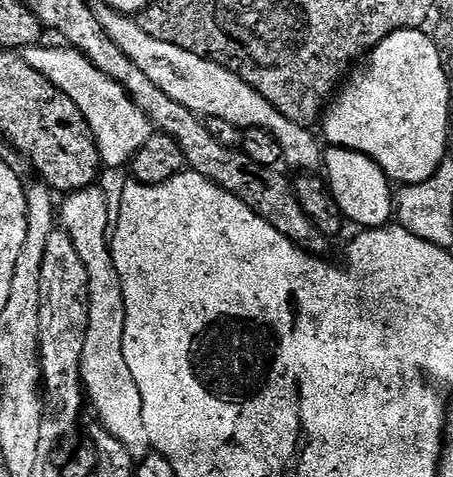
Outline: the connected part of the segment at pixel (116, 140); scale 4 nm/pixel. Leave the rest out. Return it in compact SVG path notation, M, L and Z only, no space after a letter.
M69 45L42 46L21 48L20 53L24 61L28 61L28 65L36 69L36 73L44 73L44 77L52 81L52 85L56 85L65 95L72 97L72 101L76 101L80 113L84 113L98 141L98 152L103 164L107 168L122 167L125 163L127 166L140 149L140 145L144 145L144 141L148 141L148 137L152 134L152 127L147 122L145 112L134 104L125 87L109 79L73 47Z

